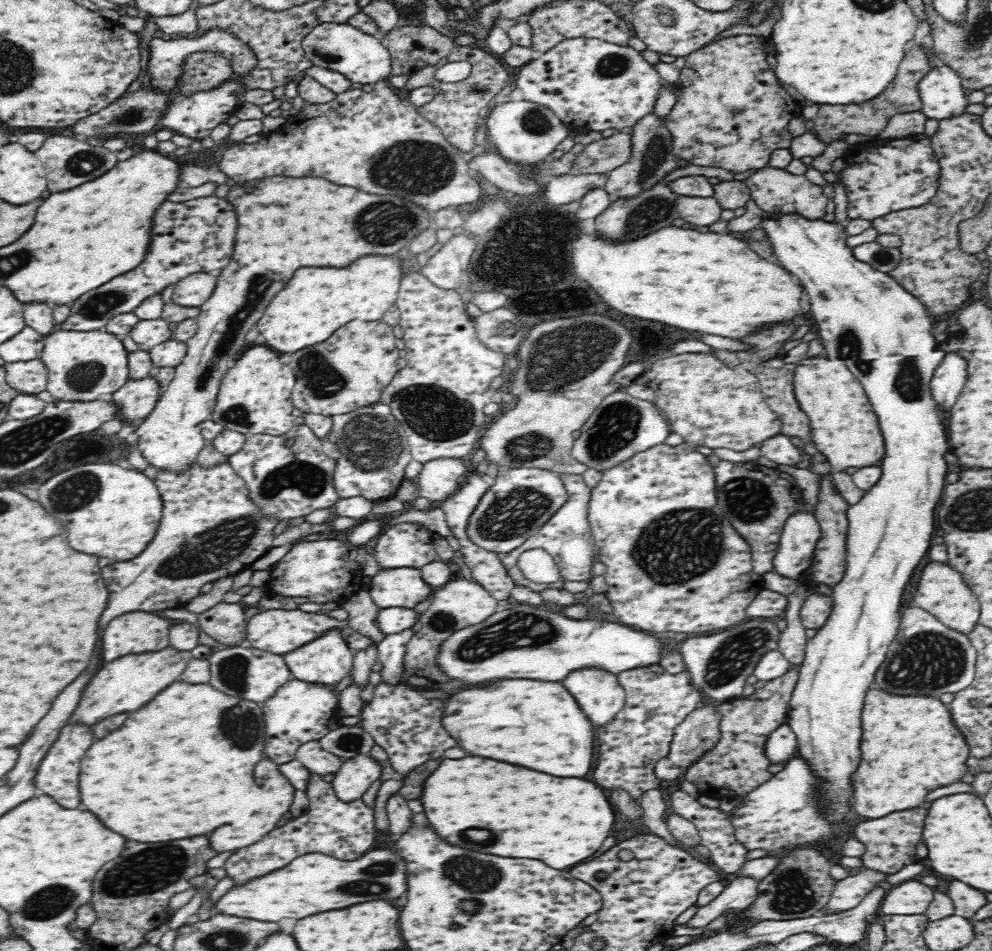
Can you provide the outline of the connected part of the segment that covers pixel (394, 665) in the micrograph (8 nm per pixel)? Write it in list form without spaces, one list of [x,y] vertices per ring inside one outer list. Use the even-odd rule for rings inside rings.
[[[406,629],[399,633],[385,635],[382,637],[382,640],[377,645],[377,653],[378,653],[378,664],[380,664],[381,668],[379,670],[380,673],[380,682],[386,683],[386,685],[399,685],[402,683],[403,672],[405,671],[404,666],[404,657],[407,649],[407,642],[412,638],[414,631],[412,629]]]

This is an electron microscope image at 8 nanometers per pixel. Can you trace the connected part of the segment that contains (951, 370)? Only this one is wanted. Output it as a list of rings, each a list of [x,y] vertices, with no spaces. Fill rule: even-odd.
[[[950,352],[944,355],[942,362],[936,368],[935,376],[930,384],[932,396],[943,412],[948,412],[956,398],[960,396],[966,382],[966,360],[958,353]]]

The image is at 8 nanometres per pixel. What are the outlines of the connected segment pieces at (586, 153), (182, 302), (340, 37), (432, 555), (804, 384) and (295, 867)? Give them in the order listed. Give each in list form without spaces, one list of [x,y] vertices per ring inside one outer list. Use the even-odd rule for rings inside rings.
[[[619,130],[612,136],[586,144],[575,156],[572,171],[578,174],[607,174],[628,162],[630,156],[630,132]]]
[[[199,272],[188,275],[174,285],[170,302],[186,308],[198,308],[216,288],[217,274]]]
[[[318,23],[306,34],[301,47],[304,49],[304,57],[310,60],[314,67],[334,70],[352,82],[373,85],[391,75],[390,51],[379,39],[348,23]]]
[[[399,523],[379,534],[376,538],[378,542],[374,542],[370,549],[382,569],[421,569],[429,562],[440,560],[434,546],[434,539],[438,536],[420,524]]]
[[[806,356],[796,367],[793,376],[794,394],[798,399],[800,408],[808,415],[811,424],[811,437],[816,448],[831,464],[831,472],[845,470],[850,466],[864,468],[865,466],[874,466],[884,458],[885,445],[876,413],[864,390],[862,384],[854,378],[854,374],[849,370],[846,364],[837,360],[830,360],[827,356]]]
[[[388,848],[372,849],[361,858],[344,862],[318,852],[304,854],[290,864],[246,884],[235,884],[212,907],[217,914],[248,918],[260,922],[278,922],[282,918],[306,918],[326,910],[338,910],[356,902],[376,898],[394,900],[406,892],[404,860]]]

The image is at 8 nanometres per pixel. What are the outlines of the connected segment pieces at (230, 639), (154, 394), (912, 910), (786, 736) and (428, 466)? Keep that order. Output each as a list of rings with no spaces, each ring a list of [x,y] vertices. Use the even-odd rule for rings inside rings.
[[[222,601],[198,614],[196,624],[223,646],[236,646],[246,638],[244,612],[240,604]]]
[[[146,376],[129,379],[107,398],[116,405],[116,418],[136,428],[155,409],[162,390],[157,378]]]
[[[914,879],[890,888],[881,901],[885,915],[925,914],[934,900],[934,888]]]
[[[786,722],[769,734],[764,746],[764,756],[770,764],[784,764],[791,756],[797,754],[797,748],[796,733]]]
[[[436,458],[425,462],[418,478],[419,496],[439,504],[458,490],[462,485],[459,479],[466,478],[470,472],[469,461],[462,458]]]

